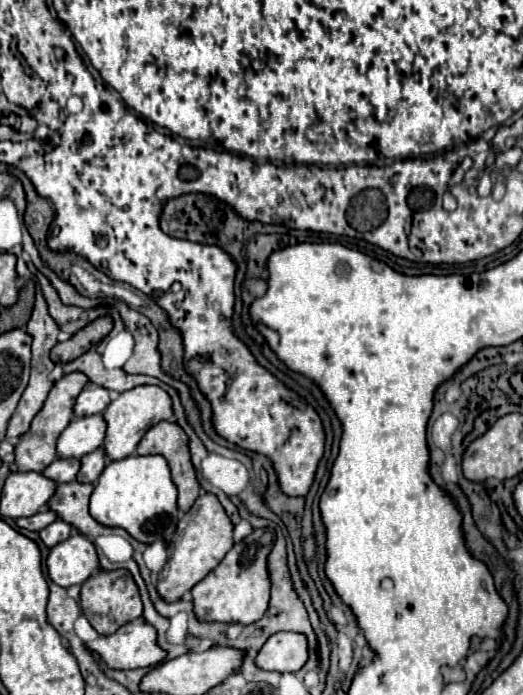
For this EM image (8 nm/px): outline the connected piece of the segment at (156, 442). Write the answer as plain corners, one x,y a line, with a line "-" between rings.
157,423
151,427
137,445
139,455
163,455
171,469
171,479
179,491
179,511
189,511
193,501
199,497
199,481
189,459
187,435
177,423

